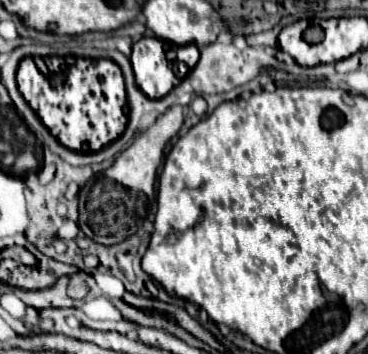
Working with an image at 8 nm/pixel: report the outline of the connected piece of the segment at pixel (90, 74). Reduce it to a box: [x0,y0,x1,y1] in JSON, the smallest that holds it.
[18,57,126,151]

